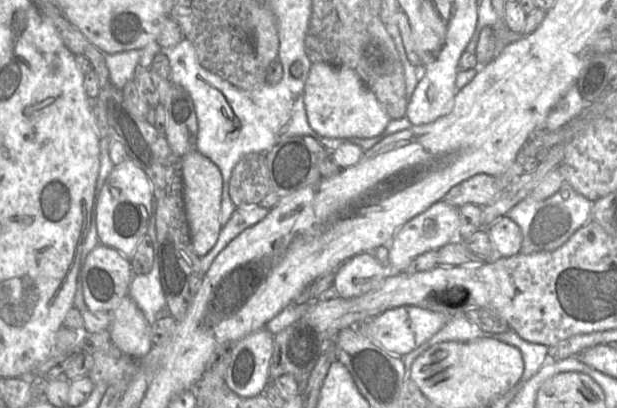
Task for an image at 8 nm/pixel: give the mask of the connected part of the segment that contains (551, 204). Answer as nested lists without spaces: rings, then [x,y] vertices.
[[[564,182],[555,194],[545,200],[535,201],[527,197],[516,204],[506,216],[520,227],[522,233],[520,253],[528,255],[553,251],[563,245],[578,229],[589,222],[592,203]]]

